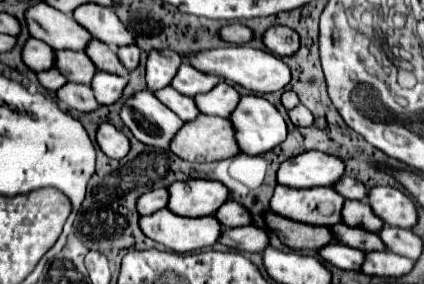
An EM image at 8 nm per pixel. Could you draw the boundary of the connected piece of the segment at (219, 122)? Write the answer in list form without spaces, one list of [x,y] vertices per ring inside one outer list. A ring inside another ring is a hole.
[[[199,114],[195,122],[185,122],[175,134],[171,152],[189,162],[215,162],[233,158],[241,150],[229,118]]]

